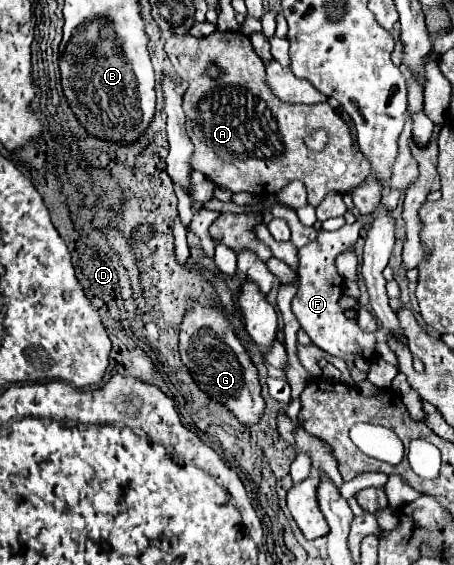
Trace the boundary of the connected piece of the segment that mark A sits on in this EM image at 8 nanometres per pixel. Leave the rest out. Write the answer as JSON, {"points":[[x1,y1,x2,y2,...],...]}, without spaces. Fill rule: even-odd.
{"points":[[214,31,208,37,192,37,190,33,172,35,166,41,166,53,178,77,188,81,182,107,186,113,186,129,190,141,194,143,194,169,202,171,218,187,230,189,232,193,250,191,258,197,268,197,276,195,286,183,300,179,308,189,308,203,316,207,328,193,346,193,350,187,362,183,362,179,370,175,370,161,354,143,354,137,338,111,334,111,328,103,288,105,270,95,270,89,262,83,264,63,254,53,254,47,244,33],[208,63,218,63,224,67,224,75,218,81,212,81,206,75],[316,129,324,129,328,135,328,143,322,151,312,151,304,143,304,137]]}

